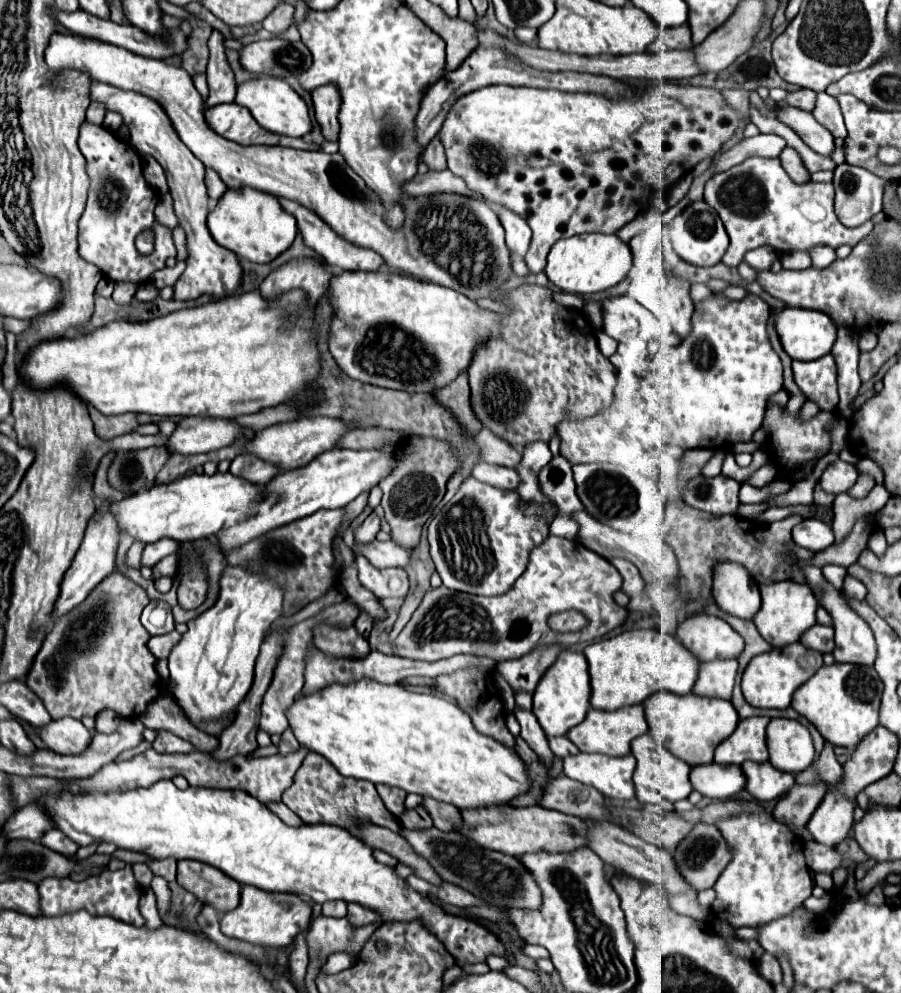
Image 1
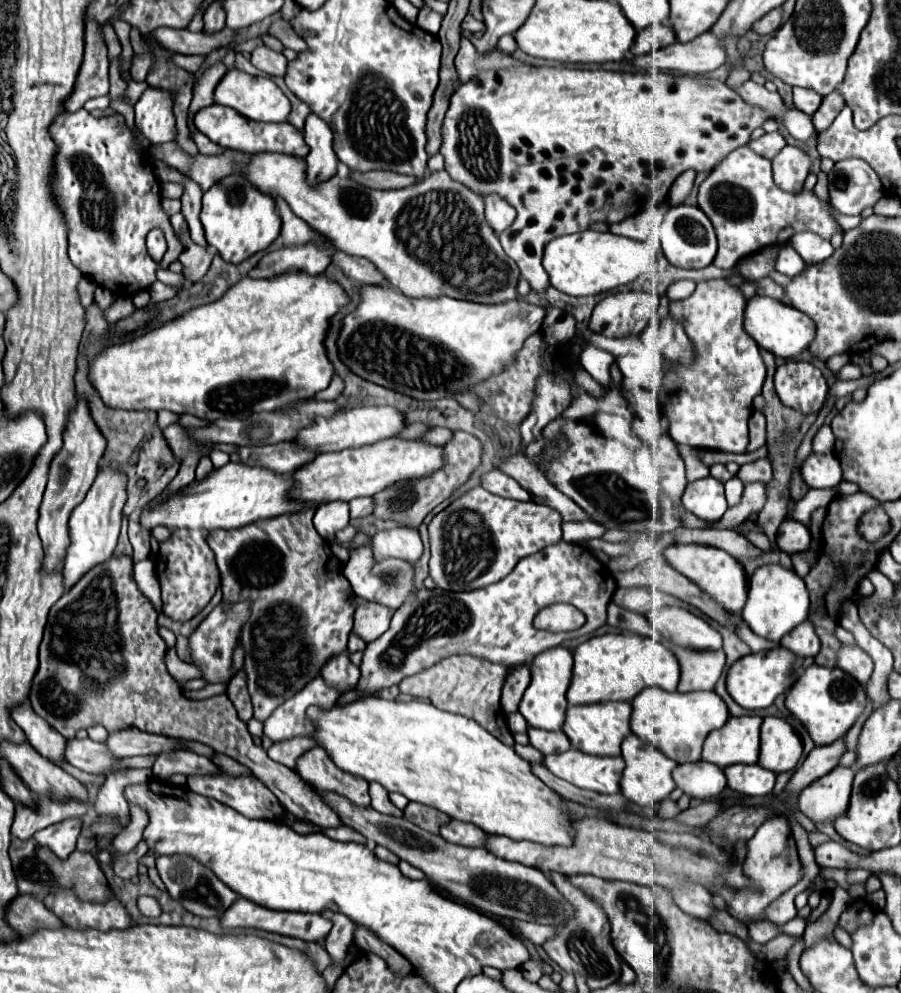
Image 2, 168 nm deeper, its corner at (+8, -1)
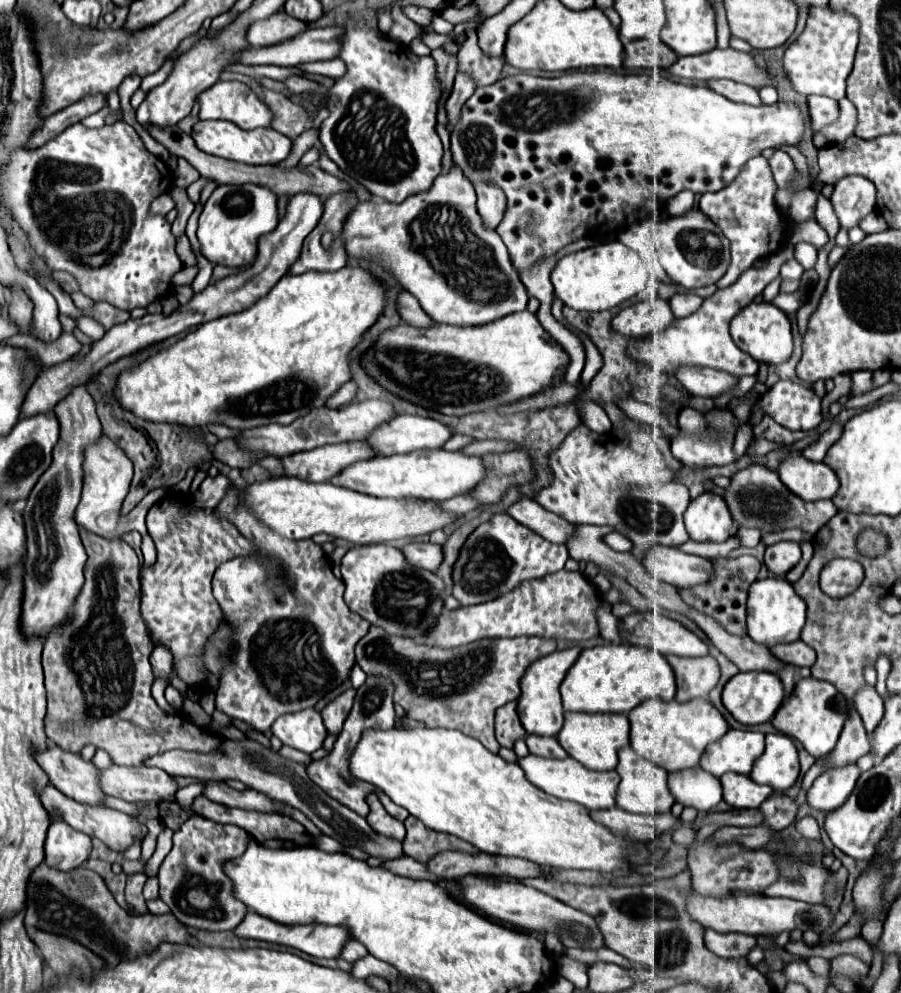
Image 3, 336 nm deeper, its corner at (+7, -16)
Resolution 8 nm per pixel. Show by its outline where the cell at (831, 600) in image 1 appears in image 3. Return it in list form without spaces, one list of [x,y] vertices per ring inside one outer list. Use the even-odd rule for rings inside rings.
[[[867,686],[861,692],[857,692],[853,702],[855,702],[855,708],[861,714],[865,730],[867,730],[867,734],[871,738],[875,728],[877,728],[877,724],[883,718],[883,698],[875,692],[873,686]]]

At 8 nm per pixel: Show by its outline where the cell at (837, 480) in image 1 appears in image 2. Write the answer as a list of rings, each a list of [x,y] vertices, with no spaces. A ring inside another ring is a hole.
[[[812,453],[804,465],[802,465],[802,477],[804,481],[814,487],[814,489],[826,489],[834,487],[842,481],[842,469],[840,461],[830,453],[830,455],[816,455]]]

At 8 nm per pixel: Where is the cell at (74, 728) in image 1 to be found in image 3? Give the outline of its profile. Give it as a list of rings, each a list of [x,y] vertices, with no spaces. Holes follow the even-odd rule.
[[[111,766],[101,770],[101,788],[107,796],[127,802],[175,802],[179,790],[173,776],[161,768]]]

